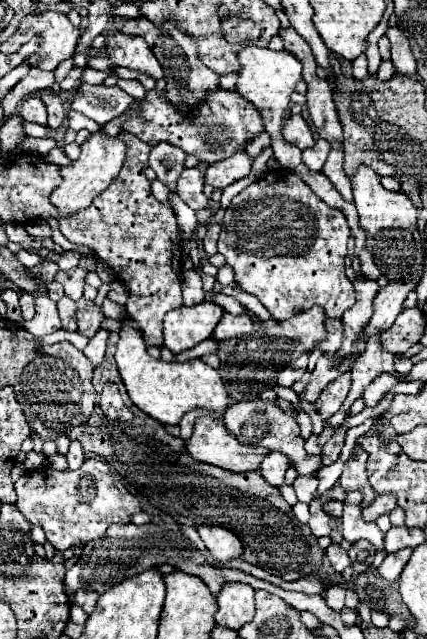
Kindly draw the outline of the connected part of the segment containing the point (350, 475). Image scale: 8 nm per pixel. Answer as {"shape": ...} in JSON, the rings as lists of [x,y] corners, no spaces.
{"shape":[[[354,447],[356,459],[348,459],[344,463],[344,473],[340,477],[342,489],[346,493],[350,491],[362,491],[364,493],[364,501],[362,507],[368,507],[374,501],[374,489],[368,483],[368,475],[366,475],[366,453],[360,451],[360,447]]]}

